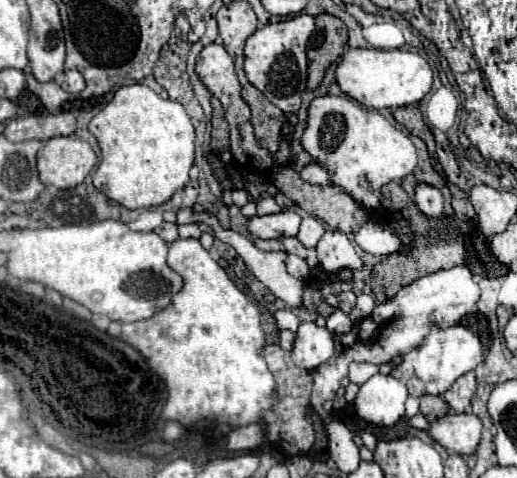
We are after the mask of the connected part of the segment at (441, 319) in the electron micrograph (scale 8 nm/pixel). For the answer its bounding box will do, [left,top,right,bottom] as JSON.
[311,266,479,420]

